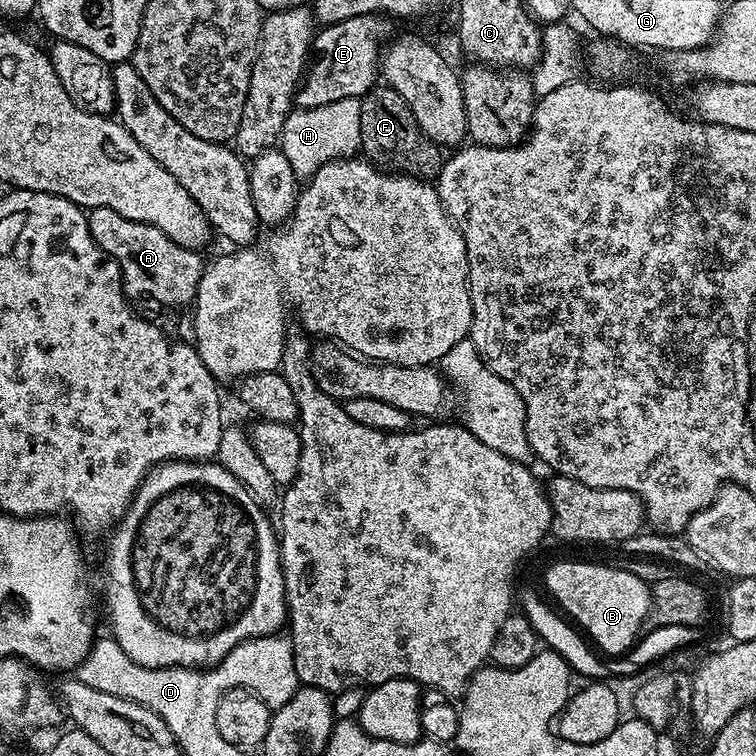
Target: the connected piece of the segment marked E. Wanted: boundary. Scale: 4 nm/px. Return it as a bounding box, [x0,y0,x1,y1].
[294,14,384,108]

